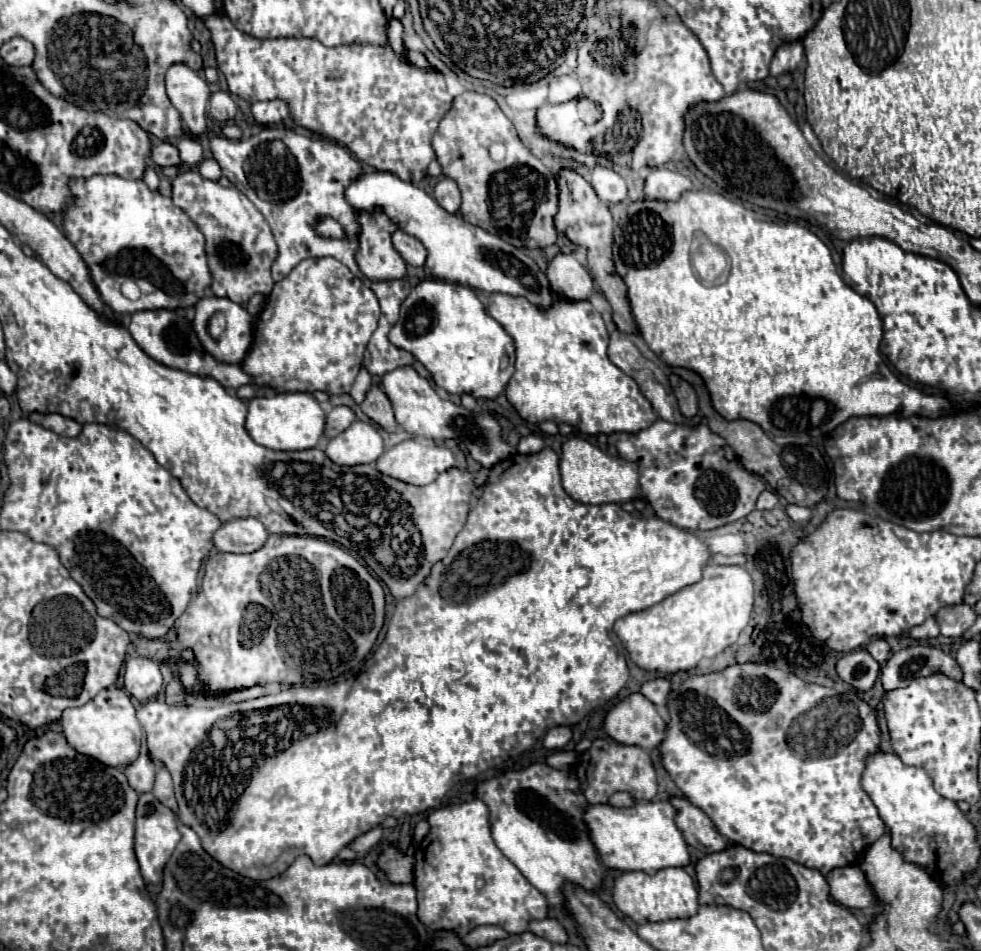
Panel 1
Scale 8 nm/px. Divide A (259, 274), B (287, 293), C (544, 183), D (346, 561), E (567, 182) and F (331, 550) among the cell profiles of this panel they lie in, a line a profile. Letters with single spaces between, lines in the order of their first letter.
A
B
C
D F
E

